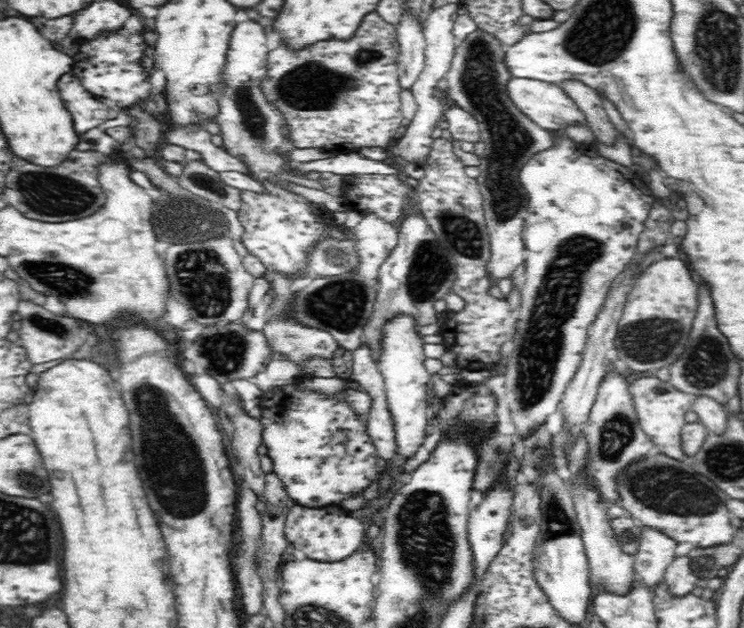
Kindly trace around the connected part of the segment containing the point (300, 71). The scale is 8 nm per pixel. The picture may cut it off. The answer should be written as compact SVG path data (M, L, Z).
M370 13L362 19L361 25L350 41L320 41L308 49L294 51L284 43L271 50L267 56L266 78L262 78L260 89L266 100L270 101L286 119L286 142L294 148L322 148L336 153L335 157L304 162L290 170L304 177L308 172L332 172L343 176L344 183L351 184L359 174L398 175L404 177L400 164L387 164L359 155L357 150L363 147L378 146L385 150L395 142L394 135L402 122L400 110L400 88L397 76L399 49L394 47L397 40L397 28L386 23L378 13Z

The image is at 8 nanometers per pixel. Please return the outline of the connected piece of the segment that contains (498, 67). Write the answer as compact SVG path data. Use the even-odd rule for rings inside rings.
M474 31L458 43L451 67L446 74L447 95L460 108L467 110L478 121L481 140L486 148L479 159L479 175L475 178L483 196L483 211L488 231L490 258L486 262L488 278L502 280L516 272L523 262L522 224L528 202L527 194L518 181L518 172L530 154L552 146L552 134L530 121L506 95L506 82L511 79L502 63L505 47L496 38L482 31Z

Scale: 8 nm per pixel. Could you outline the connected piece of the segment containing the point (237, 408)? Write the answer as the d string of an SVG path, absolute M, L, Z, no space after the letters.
M222 388L220 400L222 400L222 410L234 422L232 448L236 456L236 469L242 475L244 485L260 497L267 480L260 467L262 464L258 454L258 448L263 444L263 424L258 418L246 414L241 398L237 394L231 394Z

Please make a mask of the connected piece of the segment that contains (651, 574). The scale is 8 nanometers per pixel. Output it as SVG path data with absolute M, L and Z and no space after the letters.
M643 525L639 547L634 554L634 581L653 592L663 583L666 568L675 559L677 542L660 531Z

